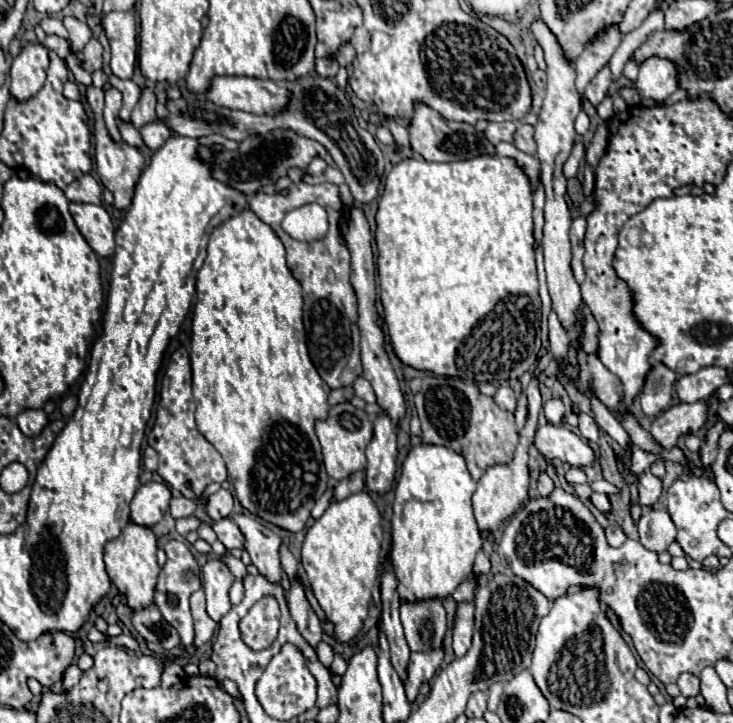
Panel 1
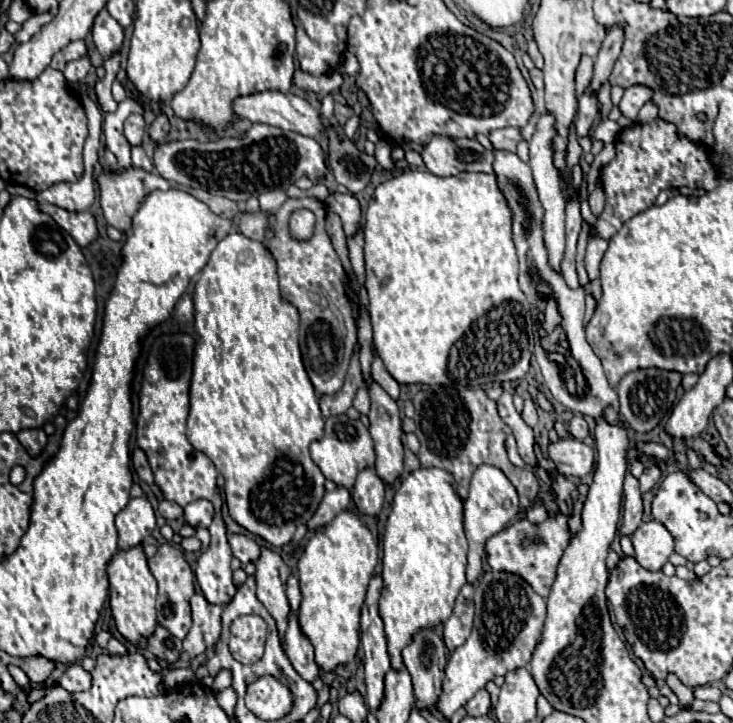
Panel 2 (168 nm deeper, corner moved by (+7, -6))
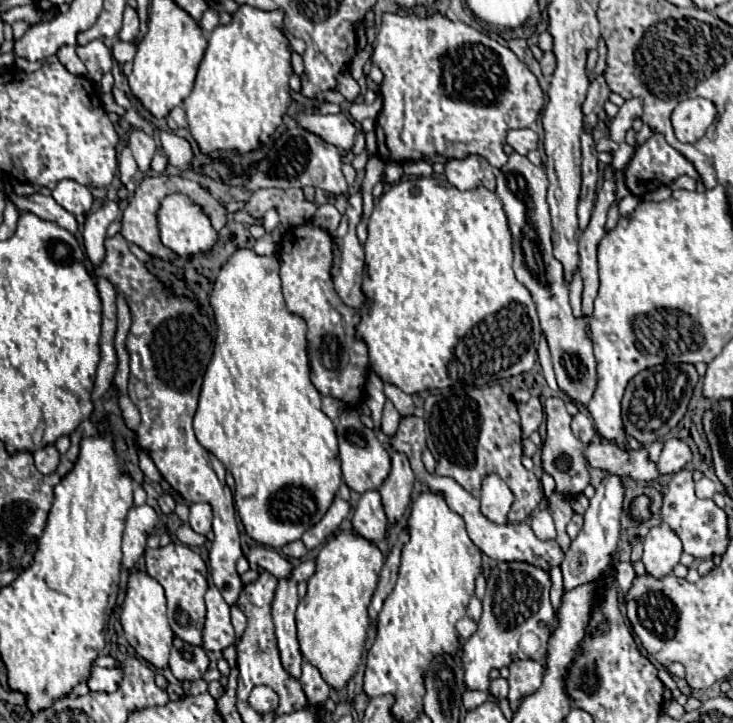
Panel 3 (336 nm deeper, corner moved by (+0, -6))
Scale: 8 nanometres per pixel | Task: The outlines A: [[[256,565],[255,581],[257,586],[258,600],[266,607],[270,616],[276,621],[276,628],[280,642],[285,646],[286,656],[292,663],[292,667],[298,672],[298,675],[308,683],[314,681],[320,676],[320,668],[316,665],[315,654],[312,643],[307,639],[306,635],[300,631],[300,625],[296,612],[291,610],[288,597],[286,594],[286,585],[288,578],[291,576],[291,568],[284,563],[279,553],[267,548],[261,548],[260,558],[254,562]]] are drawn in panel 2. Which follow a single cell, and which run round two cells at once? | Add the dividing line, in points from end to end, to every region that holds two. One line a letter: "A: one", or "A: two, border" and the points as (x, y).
A: two, border (291, 610), (284, 633), (284, 644)

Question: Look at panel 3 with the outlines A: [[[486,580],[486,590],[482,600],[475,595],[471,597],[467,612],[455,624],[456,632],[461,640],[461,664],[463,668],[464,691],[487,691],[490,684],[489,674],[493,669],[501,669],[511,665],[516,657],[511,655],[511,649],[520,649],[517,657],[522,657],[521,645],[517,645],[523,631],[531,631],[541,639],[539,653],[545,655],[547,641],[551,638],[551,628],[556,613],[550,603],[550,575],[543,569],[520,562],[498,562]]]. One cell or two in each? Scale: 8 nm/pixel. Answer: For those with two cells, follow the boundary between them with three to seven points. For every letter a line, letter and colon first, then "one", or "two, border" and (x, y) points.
A: two, border (482, 600), (481, 614), (476, 628), (466, 639), (461, 641)

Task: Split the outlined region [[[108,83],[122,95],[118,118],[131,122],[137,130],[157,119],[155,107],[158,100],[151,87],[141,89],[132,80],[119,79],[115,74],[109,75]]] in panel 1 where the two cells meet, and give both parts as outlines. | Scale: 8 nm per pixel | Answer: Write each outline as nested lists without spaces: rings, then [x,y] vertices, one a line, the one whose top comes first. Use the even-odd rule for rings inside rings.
[[[115,74],[109,75],[108,83],[111,84],[112,88],[120,91],[122,95],[122,107],[118,118],[130,122],[133,108],[135,108],[135,104],[139,102],[141,96],[141,87],[138,87],[132,80],[119,79]]]
[[[151,87],[142,89],[139,102],[135,104],[133,112],[130,116],[130,122],[137,130],[143,125],[151,123],[152,120],[156,120],[155,107],[157,105],[157,97],[155,97],[155,91]]]

